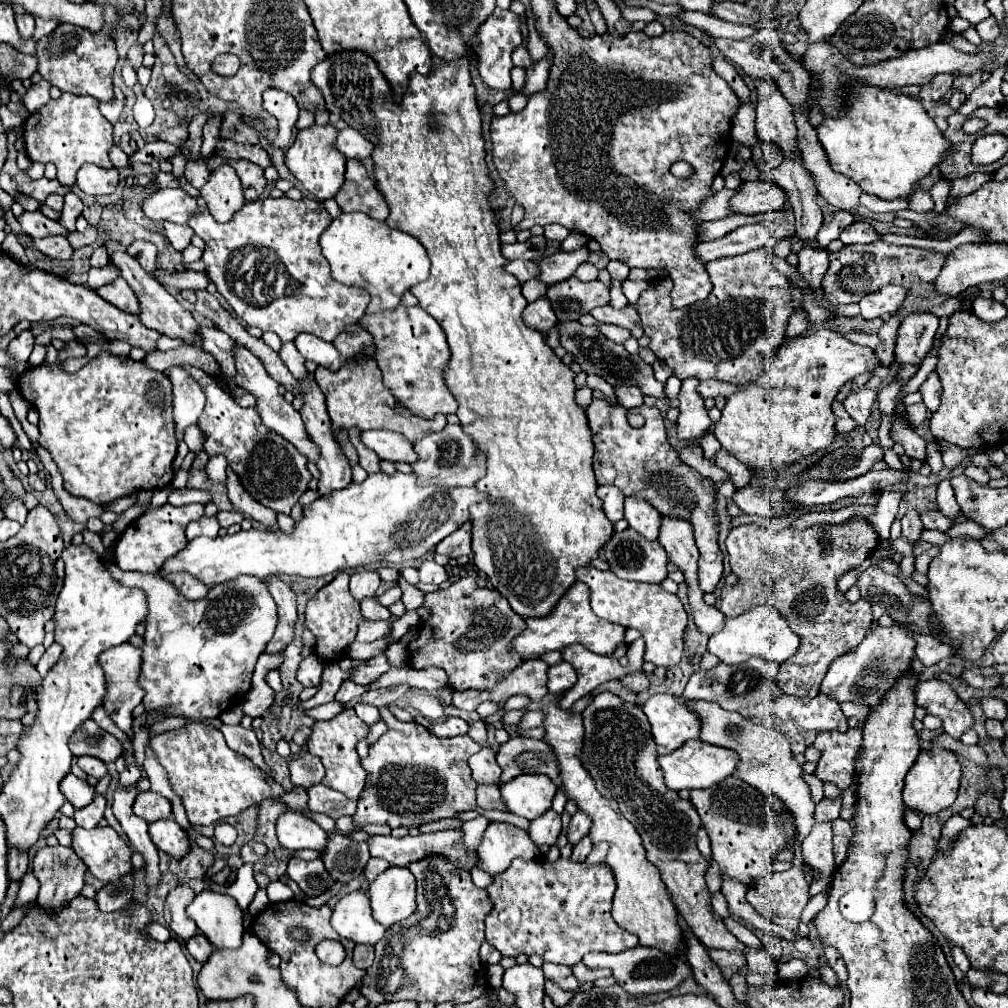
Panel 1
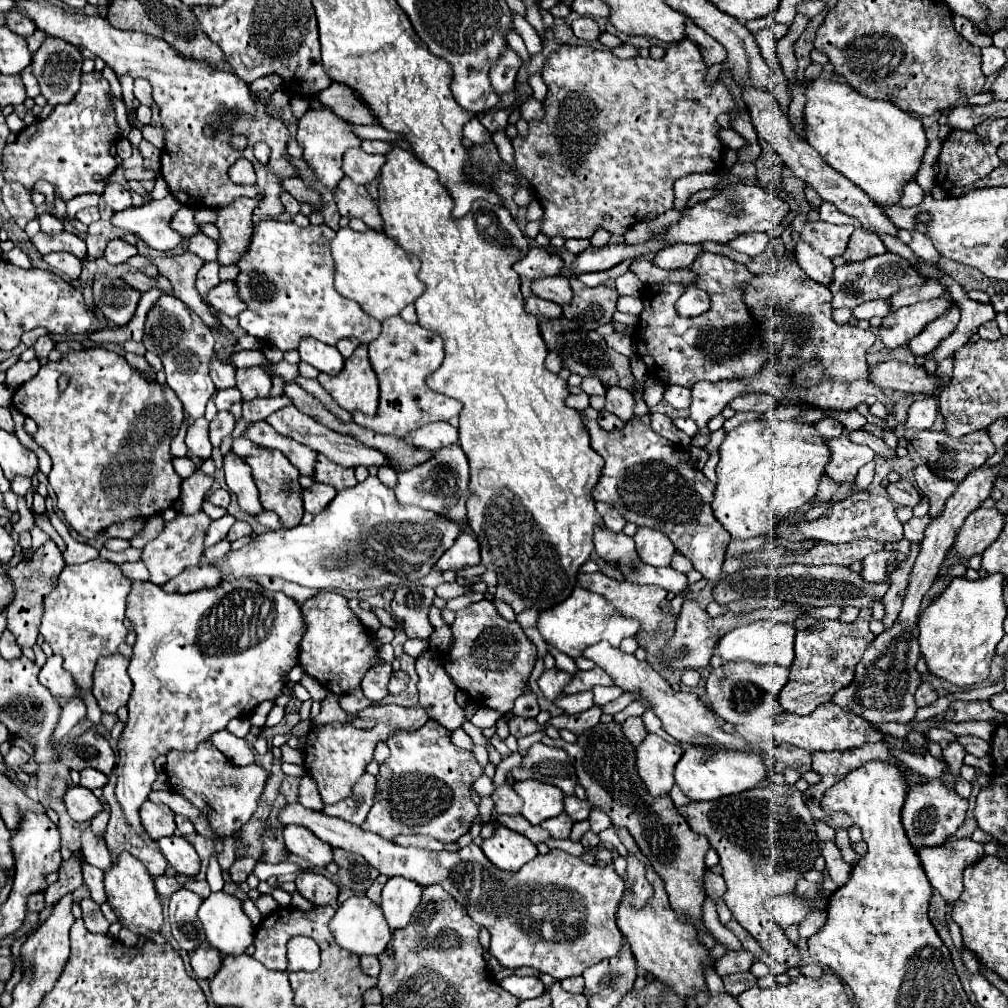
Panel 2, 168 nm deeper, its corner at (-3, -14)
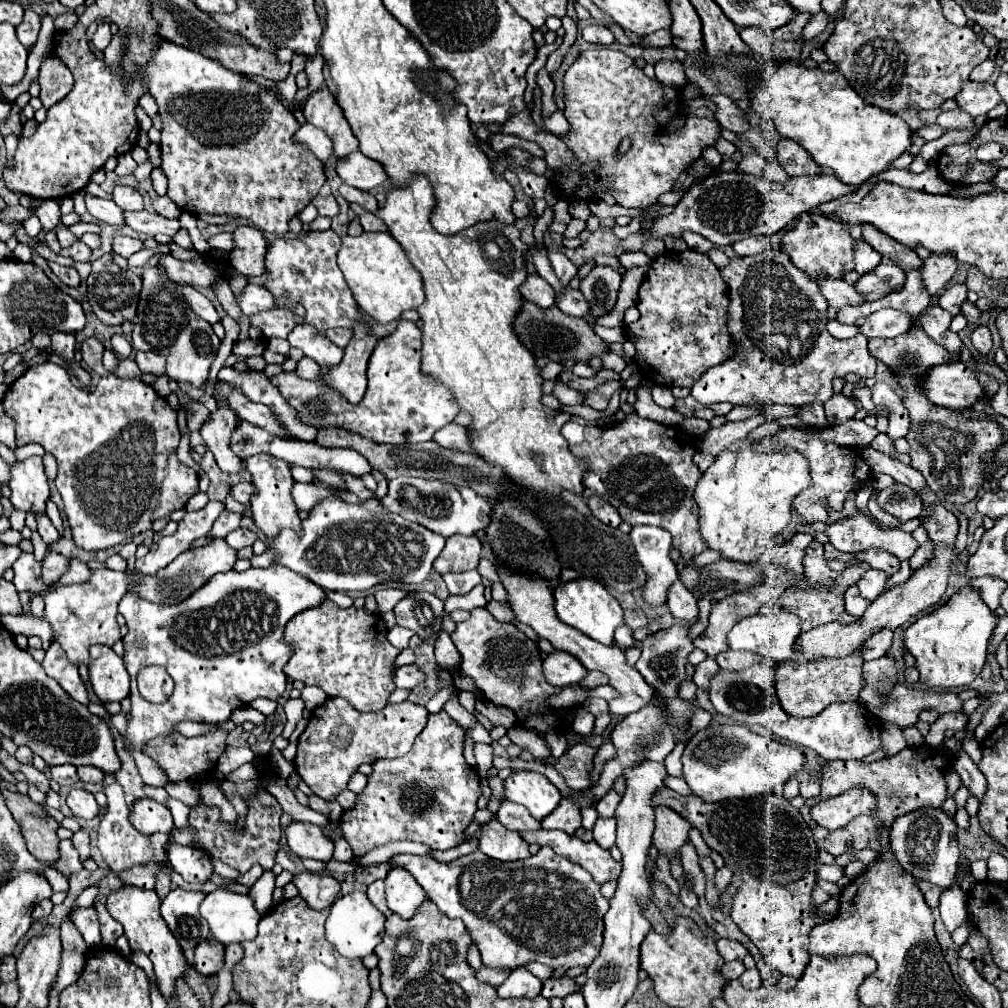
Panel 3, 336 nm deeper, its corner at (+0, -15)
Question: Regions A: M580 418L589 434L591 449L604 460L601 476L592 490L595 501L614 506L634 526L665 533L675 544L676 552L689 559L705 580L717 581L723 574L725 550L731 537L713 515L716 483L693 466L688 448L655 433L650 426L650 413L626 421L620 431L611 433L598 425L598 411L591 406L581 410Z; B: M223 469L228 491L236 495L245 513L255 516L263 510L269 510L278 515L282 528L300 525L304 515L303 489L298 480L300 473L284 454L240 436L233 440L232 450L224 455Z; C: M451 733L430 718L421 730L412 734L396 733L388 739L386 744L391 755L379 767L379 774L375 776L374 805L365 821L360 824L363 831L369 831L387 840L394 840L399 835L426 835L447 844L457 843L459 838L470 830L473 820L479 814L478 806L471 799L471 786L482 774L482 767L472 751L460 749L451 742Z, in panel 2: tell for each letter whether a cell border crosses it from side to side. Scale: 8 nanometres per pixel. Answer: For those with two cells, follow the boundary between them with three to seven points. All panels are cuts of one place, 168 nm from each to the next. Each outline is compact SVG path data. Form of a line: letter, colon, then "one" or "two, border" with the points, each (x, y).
A: one
B: two, border (232, 449), (250, 467), (251, 476), (258, 491), (259, 502), (263, 509)
C: one

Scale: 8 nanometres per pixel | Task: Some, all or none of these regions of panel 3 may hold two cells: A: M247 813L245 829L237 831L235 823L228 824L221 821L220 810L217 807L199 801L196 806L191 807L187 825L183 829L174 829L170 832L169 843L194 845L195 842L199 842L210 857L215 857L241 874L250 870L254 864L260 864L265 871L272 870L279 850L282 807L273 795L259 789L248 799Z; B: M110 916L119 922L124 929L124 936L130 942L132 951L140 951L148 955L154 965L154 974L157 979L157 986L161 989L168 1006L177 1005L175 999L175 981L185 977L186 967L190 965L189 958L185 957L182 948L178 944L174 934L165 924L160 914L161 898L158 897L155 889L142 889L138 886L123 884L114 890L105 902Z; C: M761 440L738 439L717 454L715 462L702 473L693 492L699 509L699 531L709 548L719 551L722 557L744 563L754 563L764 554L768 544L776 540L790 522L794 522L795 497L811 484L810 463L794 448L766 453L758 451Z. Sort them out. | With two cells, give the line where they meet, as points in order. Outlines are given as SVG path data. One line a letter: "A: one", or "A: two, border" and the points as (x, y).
A: one
B: one
C: one

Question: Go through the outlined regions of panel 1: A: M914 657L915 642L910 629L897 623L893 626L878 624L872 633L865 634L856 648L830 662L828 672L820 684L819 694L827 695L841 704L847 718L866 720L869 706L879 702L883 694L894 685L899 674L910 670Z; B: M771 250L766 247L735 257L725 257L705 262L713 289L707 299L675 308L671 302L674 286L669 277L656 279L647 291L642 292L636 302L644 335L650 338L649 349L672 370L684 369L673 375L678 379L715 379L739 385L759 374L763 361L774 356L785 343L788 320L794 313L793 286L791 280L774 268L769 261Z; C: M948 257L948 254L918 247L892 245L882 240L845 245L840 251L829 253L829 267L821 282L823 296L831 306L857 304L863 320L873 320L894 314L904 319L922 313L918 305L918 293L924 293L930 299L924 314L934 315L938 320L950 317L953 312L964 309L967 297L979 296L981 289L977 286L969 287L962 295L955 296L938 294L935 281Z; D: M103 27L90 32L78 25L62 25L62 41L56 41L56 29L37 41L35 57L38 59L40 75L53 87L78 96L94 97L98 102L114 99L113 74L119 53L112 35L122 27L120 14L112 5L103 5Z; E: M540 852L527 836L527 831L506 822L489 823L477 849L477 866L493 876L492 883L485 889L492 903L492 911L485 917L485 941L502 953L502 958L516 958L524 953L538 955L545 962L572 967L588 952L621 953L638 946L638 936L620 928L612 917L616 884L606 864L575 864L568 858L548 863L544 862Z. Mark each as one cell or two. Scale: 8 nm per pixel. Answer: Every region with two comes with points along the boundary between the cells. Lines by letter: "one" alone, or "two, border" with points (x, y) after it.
A: two, border (841, 704), (845, 701), (851, 701), (868, 706)
B: one
C: two, border (857, 304), (866, 294), (887, 284), (899, 285), (904, 290), (904, 297), (897, 313)
D: one
E: two, border (541, 857), (539, 856), (532, 860), (515, 859), (507, 868), (493, 876)

